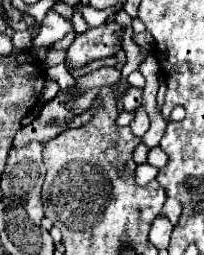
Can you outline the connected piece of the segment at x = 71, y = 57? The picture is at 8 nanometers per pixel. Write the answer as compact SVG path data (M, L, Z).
M106 22L98 28L90 28L88 32L76 36L72 46L68 48L66 64L80 68L92 60L102 60L108 56L114 56L122 48L120 44L122 28L116 22Z

